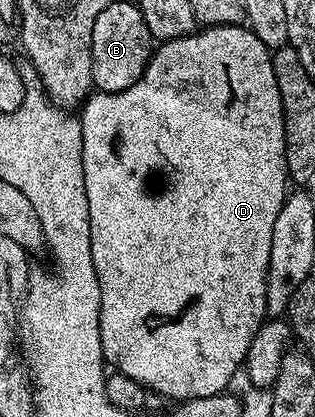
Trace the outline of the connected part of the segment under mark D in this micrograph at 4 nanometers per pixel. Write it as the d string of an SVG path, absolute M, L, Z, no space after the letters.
M247 25L235 26L209 26L197 29L195 32L175 38L169 42L161 42L152 51L142 76L130 88L113 94L93 92L84 99L78 110L80 127L82 128L82 172L86 180L86 204L90 204L90 252L94 260L94 272L98 276L100 289L100 336L102 338L102 352L105 363L113 371L130 376L138 380L144 389L153 395L161 394L164 398L187 400L190 398L205 398L215 394L223 394L231 387L232 377L241 373L245 365L248 349L258 332L258 328L266 321L268 309L266 308L266 276L270 264L270 240L274 240L274 220L278 220L278 212L282 212L282 204L290 190L290 179L286 168L286 152L284 151L284 113L282 112L282 96L278 96L278 80L274 80L272 55L264 46L262 40L248 28Z

